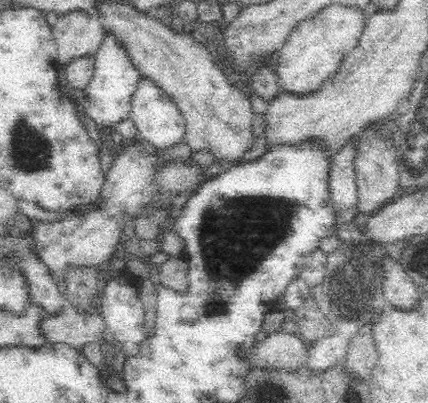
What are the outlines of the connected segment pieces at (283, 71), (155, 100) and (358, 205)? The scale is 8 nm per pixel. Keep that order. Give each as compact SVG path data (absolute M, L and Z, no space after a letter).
M332 2L320 8L314 16L304 18L274 55L282 88L296 92L316 90L358 43L364 27L364 6L361 4Z
M141 74L140 80L136 82L136 88L132 92L130 108L128 110L130 117L137 128L136 137L153 142L156 146L170 146L181 142L184 134L184 119L178 111L178 107L170 100L169 95L161 86L149 76Z
M366 131L358 154L355 156L356 200L354 208L357 214L372 218L383 206L397 199L398 171L394 147L391 142L380 141L372 131Z

